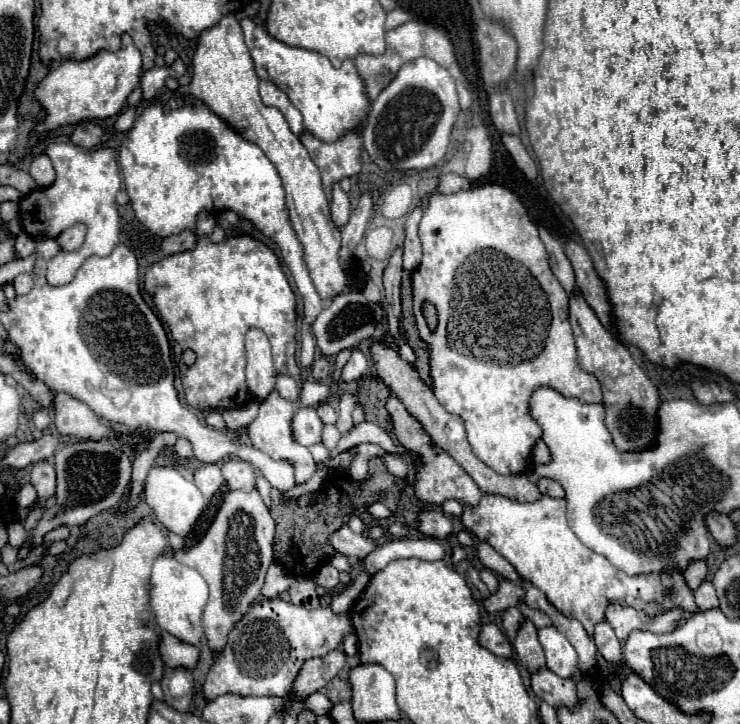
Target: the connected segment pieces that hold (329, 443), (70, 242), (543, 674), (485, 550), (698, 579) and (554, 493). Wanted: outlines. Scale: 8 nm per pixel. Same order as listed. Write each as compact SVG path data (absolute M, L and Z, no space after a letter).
M328 424L326 428L324 428L324 434L322 434L322 442L324 442L324 446L328 448L328 450L334 450L336 448L336 444L338 444L338 440L340 440L340 432L338 432L338 428L334 426L334 424Z
M76 224L76 226L68 228L68 230L64 230L56 240L62 246L62 250L72 252L72 250L80 248L80 244L84 242L84 236L86 236L86 226L84 224Z
M540 670L532 674L532 690L538 698L558 708L564 704L566 708L576 708L576 684L572 680L564 680L550 670Z
M480 542L480 544L478 544L478 558L480 558L480 562L482 562L486 568L490 568L490 570L494 570L496 574L500 574L500 576L512 580L512 572L516 572L514 566L512 566L510 562L506 562L490 544L486 544L486 542Z
M696 560L696 564L690 564L690 566L686 568L684 576L686 576L688 586L690 586L692 590L696 590L696 588L702 584L702 580L706 578L706 560Z
M542 478L542 480L538 482L538 488L540 488L540 492L546 494L546 496L564 498L564 490L562 490L560 482L556 482L556 480L552 480L552 478Z

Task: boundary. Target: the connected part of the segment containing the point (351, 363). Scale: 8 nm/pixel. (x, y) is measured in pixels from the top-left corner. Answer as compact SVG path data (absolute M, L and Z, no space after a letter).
M354 348L352 350L352 358L348 360L348 364L342 368L342 376L340 376L340 380L342 382L354 382L354 380L360 380L362 376L364 376L364 372L366 372L366 356L358 350L358 348Z

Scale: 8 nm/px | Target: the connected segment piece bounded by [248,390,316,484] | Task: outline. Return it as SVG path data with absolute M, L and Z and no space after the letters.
M276 390L270 392L270 396L260 404L258 418L248 426L248 436L252 440L252 446L266 452L274 460L288 460L294 466L296 472L296 484L304 484L312 478L316 472L316 462L312 460L312 454L308 448L298 444L292 436L292 416L294 416L294 404L290 400L284 400Z

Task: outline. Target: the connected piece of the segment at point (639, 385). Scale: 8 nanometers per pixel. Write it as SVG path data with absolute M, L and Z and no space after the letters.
M582 296L570 300L570 324L578 348L578 366L596 376L602 386L602 406L604 406L604 424L612 434L612 442L620 452L642 452L656 446L658 436L658 406L660 396L656 386L650 382L646 372L634 362L628 348L612 338L612 334L600 324L594 310L586 304Z

